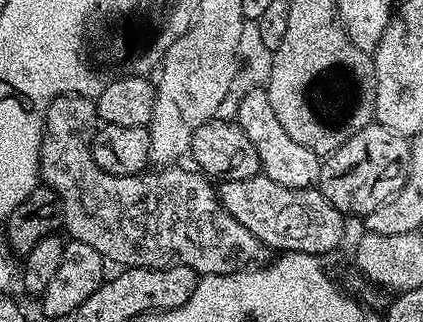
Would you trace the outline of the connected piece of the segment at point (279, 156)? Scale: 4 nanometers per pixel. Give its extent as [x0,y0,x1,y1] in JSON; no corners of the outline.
[238,89,322,190]

